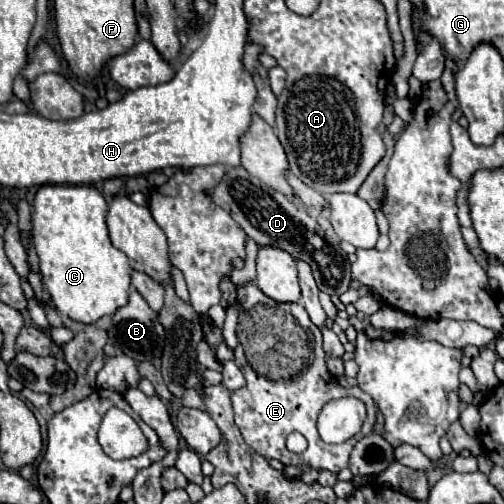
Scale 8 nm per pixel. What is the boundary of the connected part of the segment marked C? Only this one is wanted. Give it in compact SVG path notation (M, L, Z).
M42 185L34 195L32 207L34 247L40 257L42 281L54 307L88 325L128 303L132 267L108 237L108 205L102 193L84 185Z

